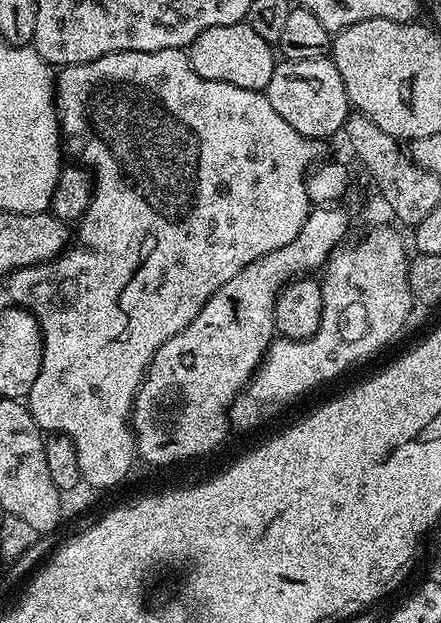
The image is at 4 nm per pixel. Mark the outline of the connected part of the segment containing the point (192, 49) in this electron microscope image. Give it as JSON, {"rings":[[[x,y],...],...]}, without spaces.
{"rings":[[[244,21],[204,29],[204,33],[200,33],[200,37],[190,43],[188,54],[192,69],[200,73],[200,77],[260,92],[265,92],[268,81],[272,81],[276,62],[275,48]]]}

